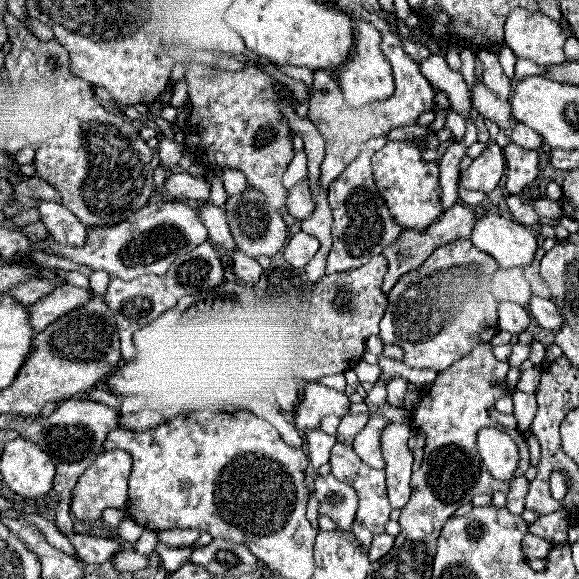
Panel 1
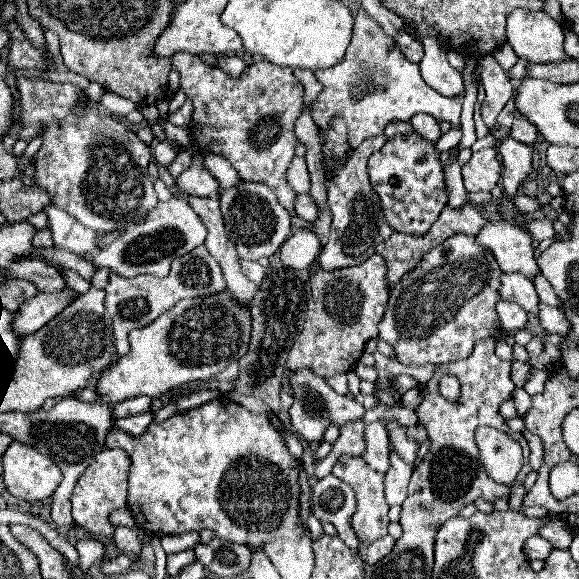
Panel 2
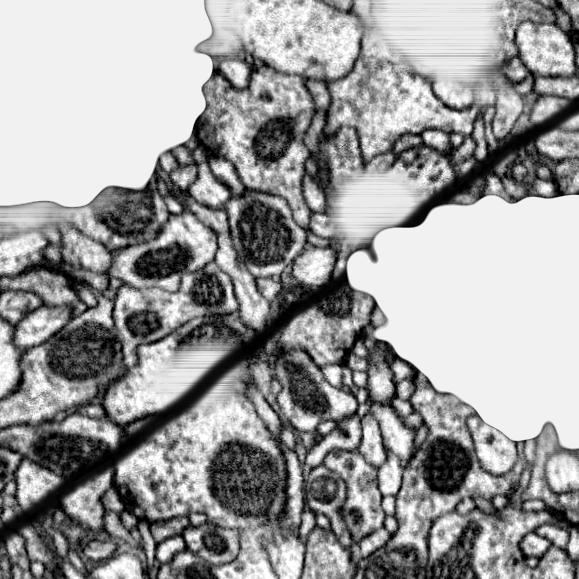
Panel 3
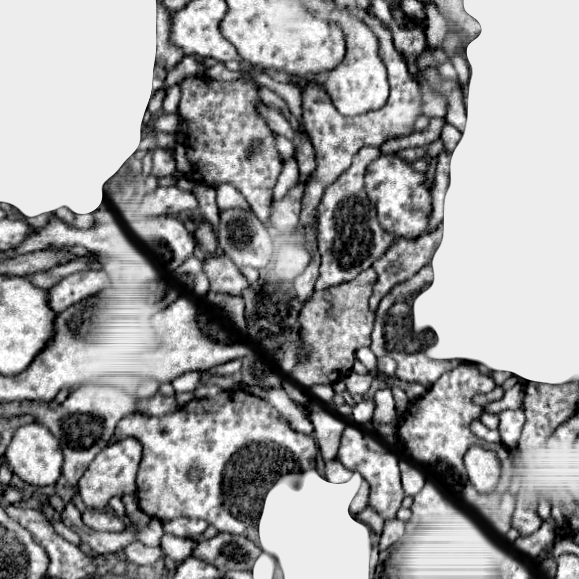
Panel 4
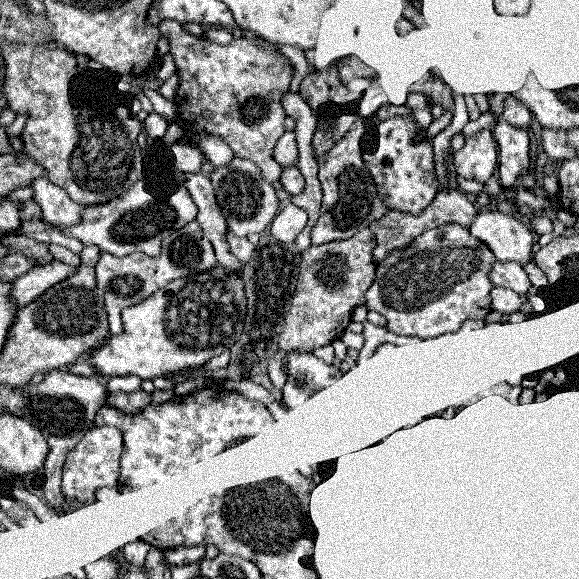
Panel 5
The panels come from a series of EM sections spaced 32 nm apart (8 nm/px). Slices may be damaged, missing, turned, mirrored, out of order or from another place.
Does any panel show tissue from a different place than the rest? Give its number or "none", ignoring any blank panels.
none

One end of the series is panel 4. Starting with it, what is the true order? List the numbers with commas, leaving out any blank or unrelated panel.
4, 1, 5, 2, 3

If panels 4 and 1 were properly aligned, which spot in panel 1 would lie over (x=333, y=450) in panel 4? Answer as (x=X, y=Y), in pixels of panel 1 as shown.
(x=323, y=461)

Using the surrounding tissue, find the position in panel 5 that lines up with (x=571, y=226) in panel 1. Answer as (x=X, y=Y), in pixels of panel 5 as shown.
(x=569, y=222)

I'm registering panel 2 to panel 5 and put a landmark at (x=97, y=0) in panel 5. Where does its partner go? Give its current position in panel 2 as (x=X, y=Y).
(x=109, y=29)

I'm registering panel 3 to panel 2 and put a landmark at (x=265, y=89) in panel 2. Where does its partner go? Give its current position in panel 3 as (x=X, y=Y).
(x=270, y=96)

